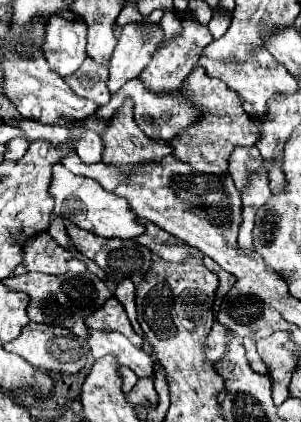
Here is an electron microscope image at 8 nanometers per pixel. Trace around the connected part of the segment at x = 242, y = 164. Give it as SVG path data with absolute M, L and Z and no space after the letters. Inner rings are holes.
M257 147L233 151L233 155L229 159L229 169L231 169L231 177L237 185L237 189L243 189L243 187L249 185L247 169L257 169L257 165L261 165L261 157L259 157Z

